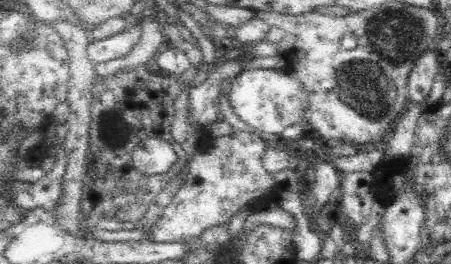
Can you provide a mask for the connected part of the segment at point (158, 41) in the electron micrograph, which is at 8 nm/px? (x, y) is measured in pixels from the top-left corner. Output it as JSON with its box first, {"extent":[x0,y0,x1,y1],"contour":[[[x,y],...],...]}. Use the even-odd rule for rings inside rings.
{"extent":[95,17,166,77],"contour":[[[154,17],[142,18],[138,23],[142,28],[140,41],[130,49],[128,55],[99,63],[95,67],[97,77],[109,76],[120,70],[131,70],[153,63],[155,55],[163,47],[166,38],[161,30],[162,25],[158,18]]]}

